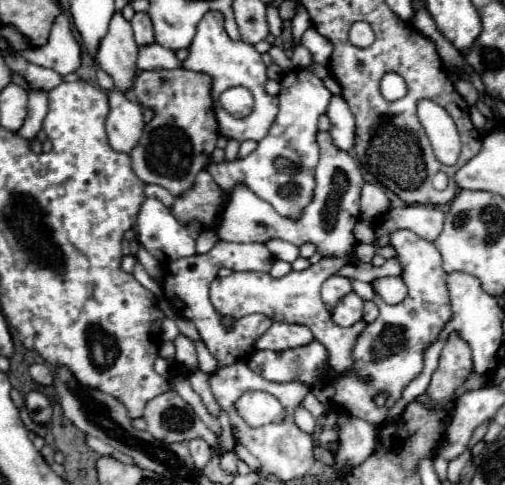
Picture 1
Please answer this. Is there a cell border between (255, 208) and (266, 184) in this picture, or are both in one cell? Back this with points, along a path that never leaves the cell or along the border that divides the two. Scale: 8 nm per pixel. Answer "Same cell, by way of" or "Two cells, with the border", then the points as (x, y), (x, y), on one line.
Two cells, with the border (228, 196), (239, 183), (244, 183), (244, 186), (249, 187), (255, 195), (270, 203), (279, 215), (294, 219)

